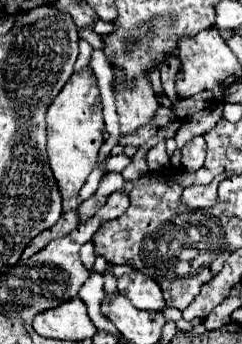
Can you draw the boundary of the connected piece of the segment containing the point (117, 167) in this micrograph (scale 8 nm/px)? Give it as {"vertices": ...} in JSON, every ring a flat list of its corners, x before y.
{"vertices":[[123,153,119,155,109,156,106,160,105,168,112,172,121,172,127,165,129,165,129,157,125,157]]}

